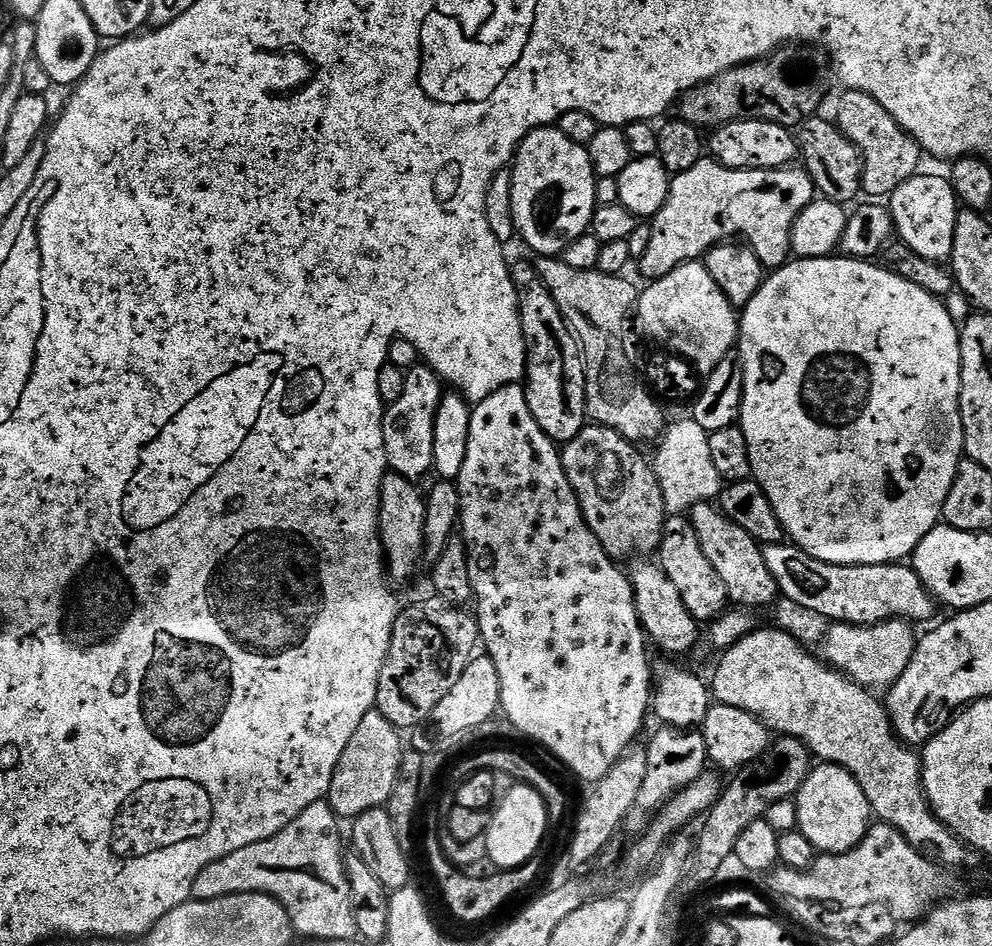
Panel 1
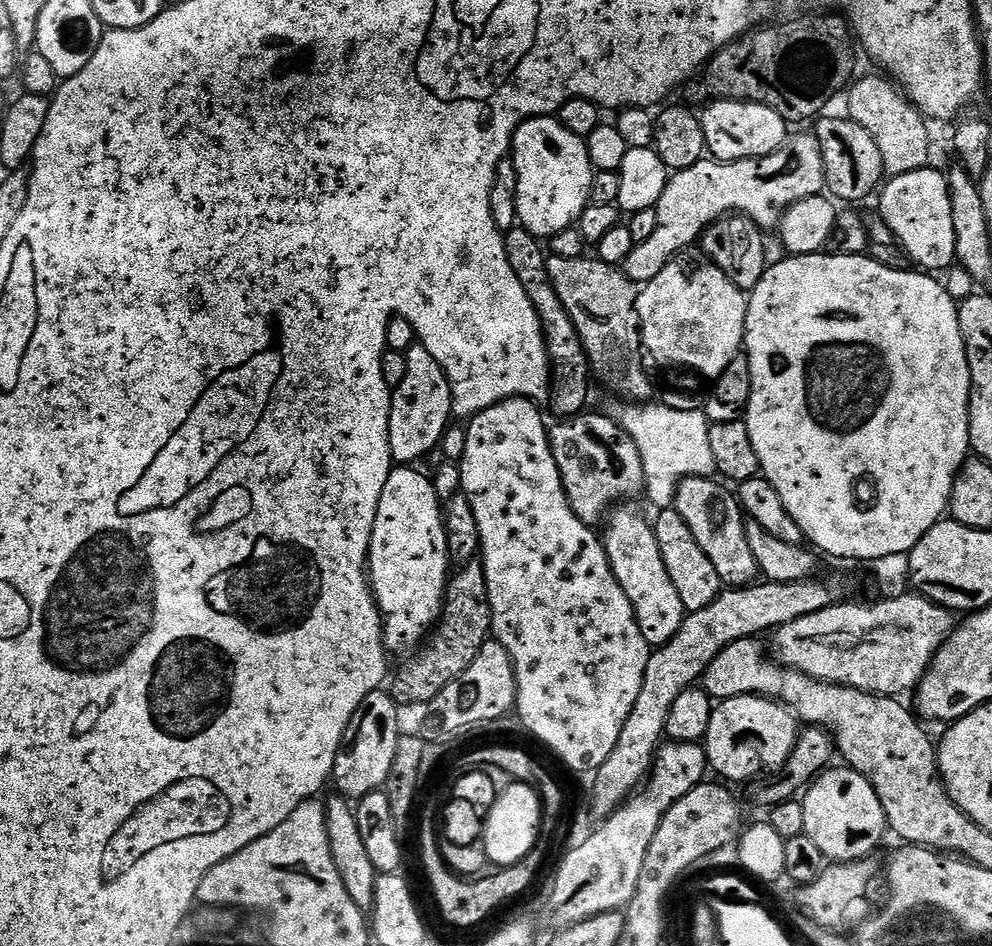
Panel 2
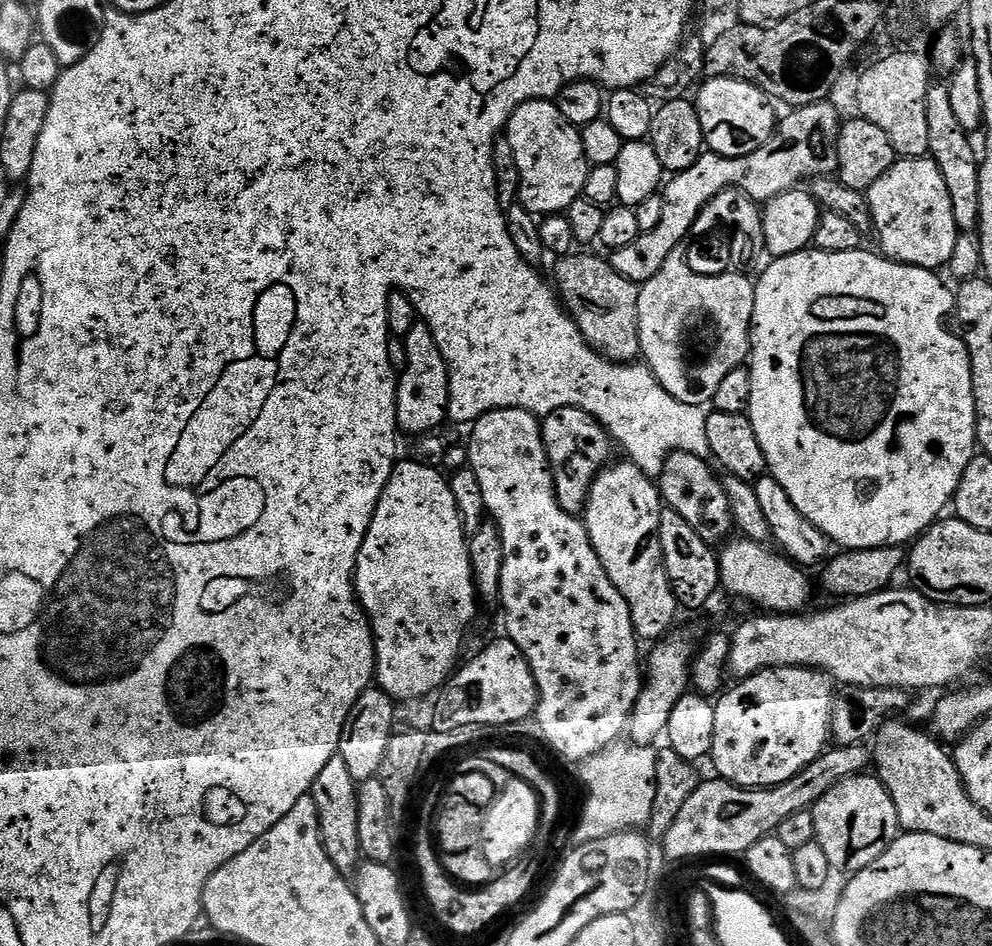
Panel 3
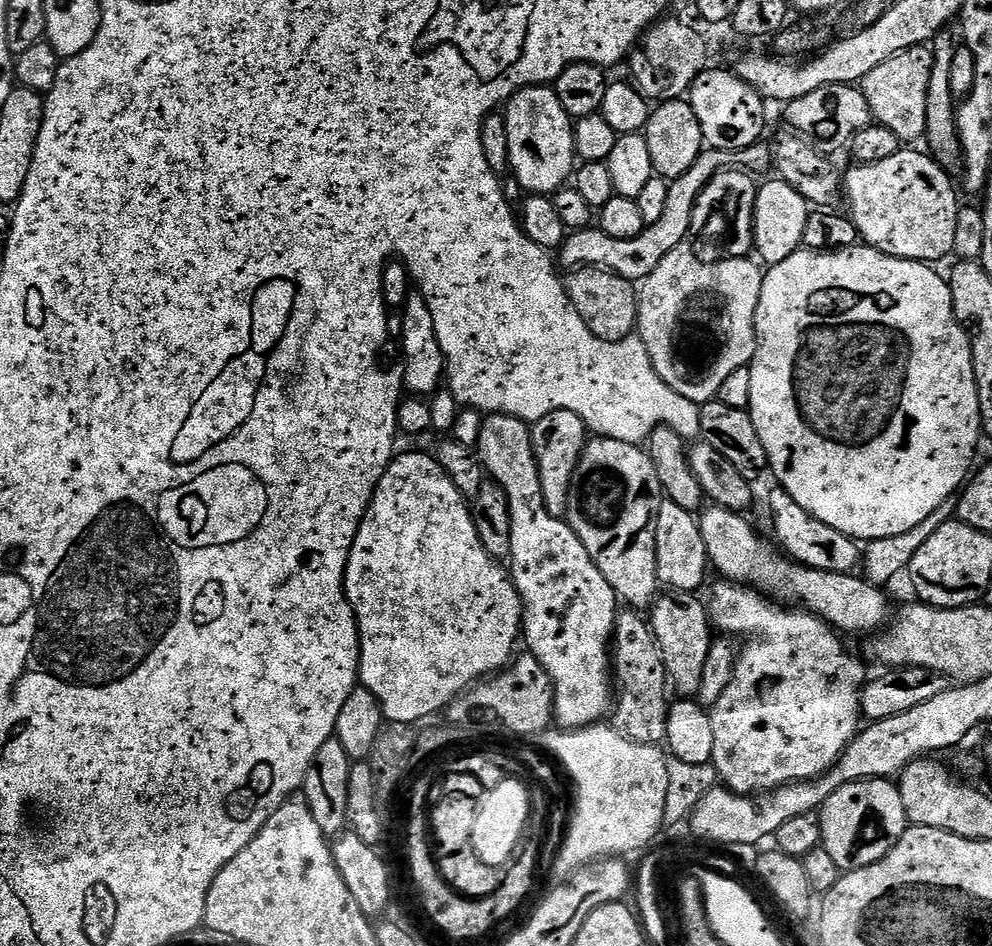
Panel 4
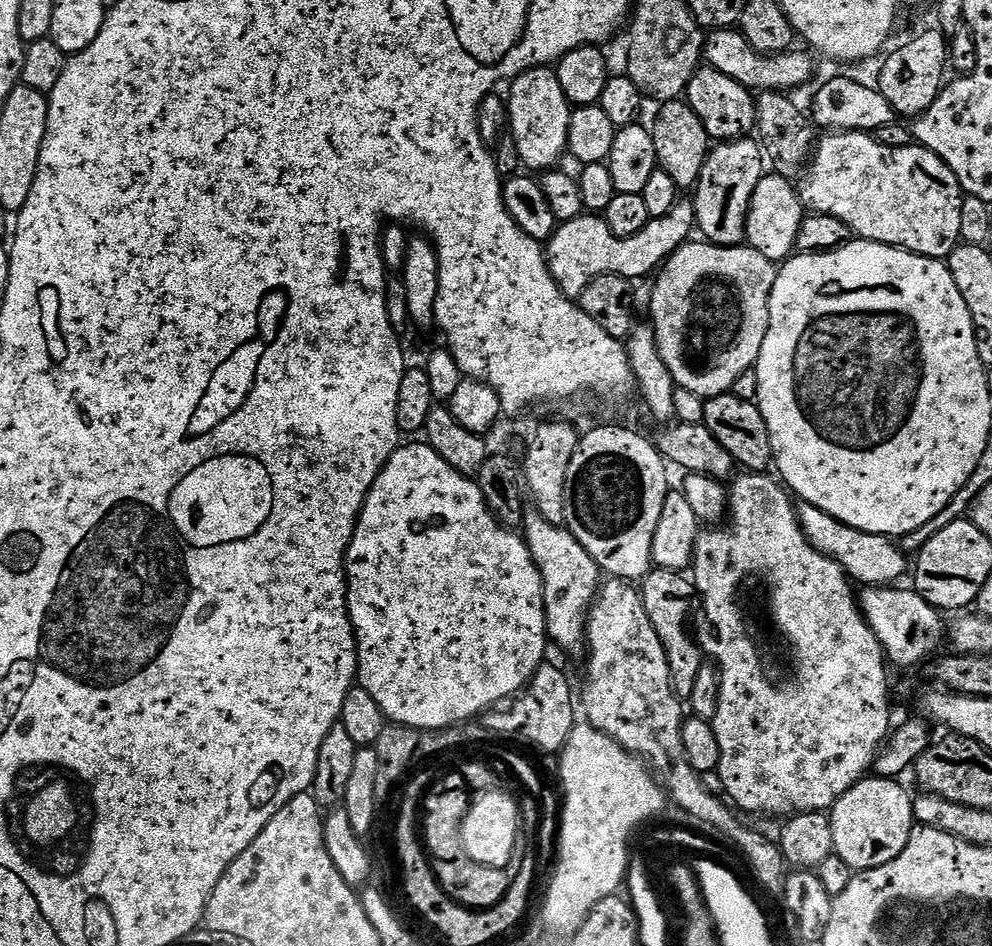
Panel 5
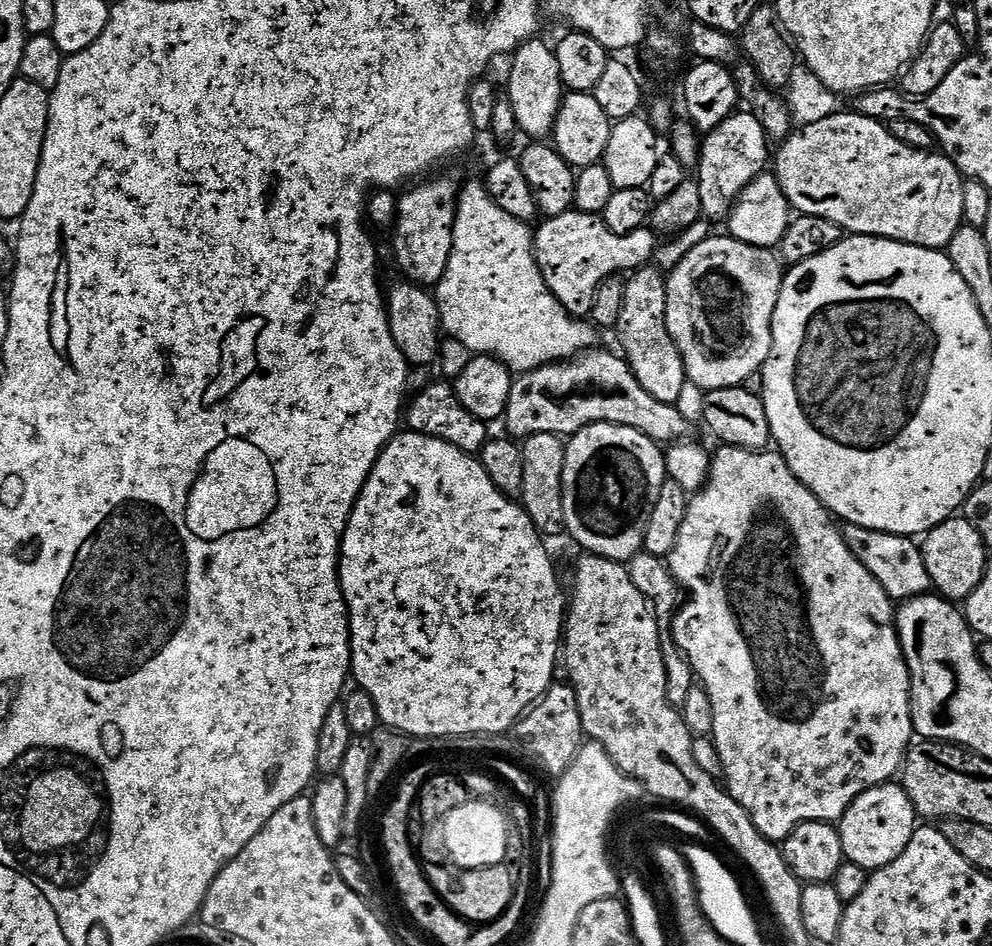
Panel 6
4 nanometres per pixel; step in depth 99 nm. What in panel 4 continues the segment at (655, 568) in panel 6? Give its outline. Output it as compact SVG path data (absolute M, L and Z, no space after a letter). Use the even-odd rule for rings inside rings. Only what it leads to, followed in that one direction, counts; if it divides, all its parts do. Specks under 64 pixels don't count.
M672 592L664 595L650 608L652 633L656 635L656 641L664 655L664 665L675 695L680 698L696 698L699 697L702 686L703 667L706 666L707 655L710 654L714 643L710 612L705 601L703 604L699 600L699 595L690 592Z

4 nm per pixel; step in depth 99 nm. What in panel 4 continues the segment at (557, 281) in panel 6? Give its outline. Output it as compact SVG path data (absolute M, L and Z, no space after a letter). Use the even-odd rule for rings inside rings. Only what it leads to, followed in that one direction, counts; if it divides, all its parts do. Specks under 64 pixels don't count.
M759 144L748 147L738 152L718 151L716 148L706 148L701 152L698 162L691 167L686 174L673 181L665 191L666 207L662 210L662 218L658 222L647 225L638 238L610 238L610 234L601 232L599 227L581 228L573 231L564 241L563 247L559 249L559 263L565 264L565 269L575 270L577 268L607 268L609 272L617 272L619 276L625 276L633 282L643 282L654 269L658 262L674 250L674 246L685 243L692 229L693 208L701 190L705 188L720 171L739 168L754 174L761 174L767 167L770 168L772 160L769 149Z

